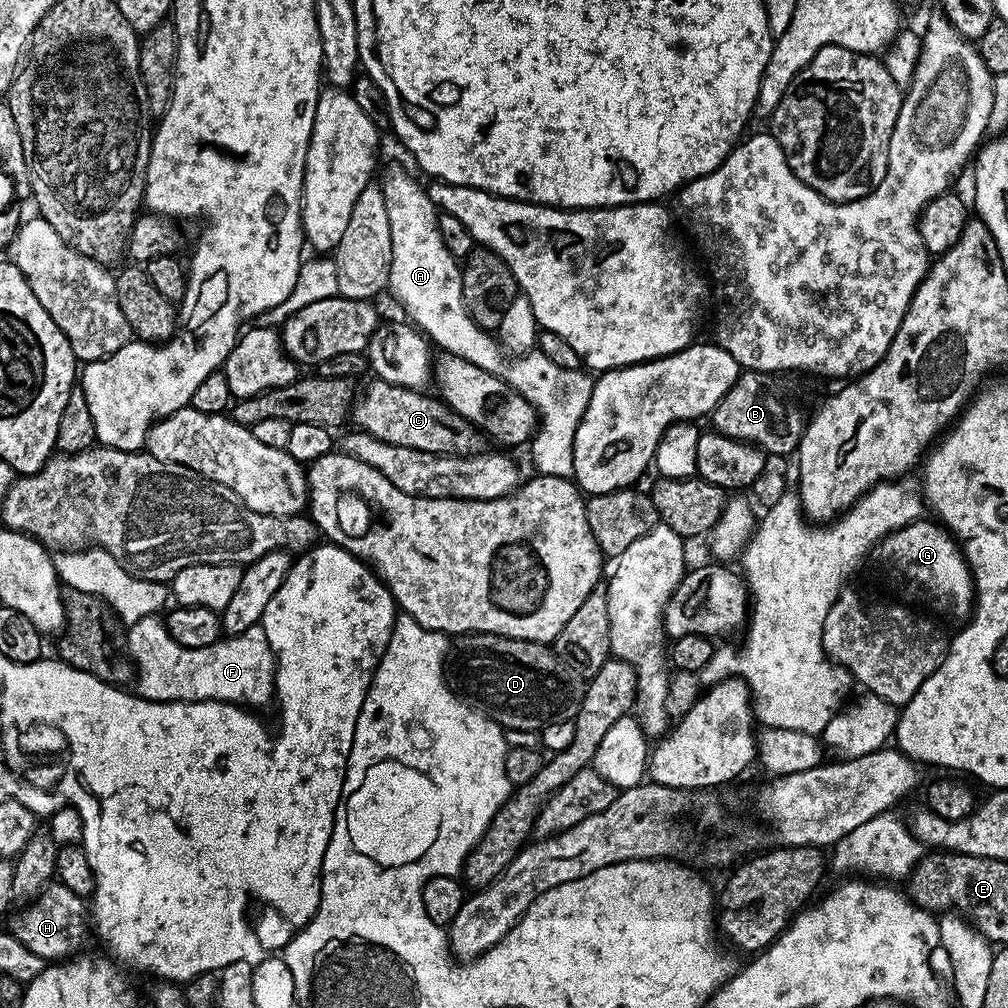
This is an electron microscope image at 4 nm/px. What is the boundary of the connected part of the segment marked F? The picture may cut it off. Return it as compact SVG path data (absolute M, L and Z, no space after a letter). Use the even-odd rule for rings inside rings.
M159 615L134 622L126 632L126 647L134 665L135 695L143 700L220 700L260 710L276 694L276 655L260 624L237 636L201 648L178 646Z

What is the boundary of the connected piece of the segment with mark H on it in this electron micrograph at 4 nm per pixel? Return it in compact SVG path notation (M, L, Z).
M51 882L25 903L24 909L12 920L10 931L26 950L38 954L45 962L59 962L75 957L84 944L86 900L59 882Z

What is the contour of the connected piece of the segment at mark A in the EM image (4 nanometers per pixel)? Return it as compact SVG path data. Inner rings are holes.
M388 164L385 168L383 165L382 176L383 172L382 187L386 198L386 214L390 217L392 243L392 265L388 279L390 292L396 295L397 302L408 311L407 319L423 332L437 349L454 354L458 358L466 358L466 362L474 362L474 366L486 370L490 375L499 376L509 386L516 388L518 394L526 398L526 402L530 402L538 417L538 427L530 441L535 471L541 476L571 477L574 434L578 430L582 414L586 414L586 406L590 402L594 383L593 377L584 370L557 366L539 350L508 355L505 349L501 348L499 339L489 329L477 326L474 318L470 318L462 298L461 265L450 254L450 250L446 250L446 242L442 242L442 234L436 221L438 209L436 203L429 198L427 187L423 183L420 185L400 164Z

